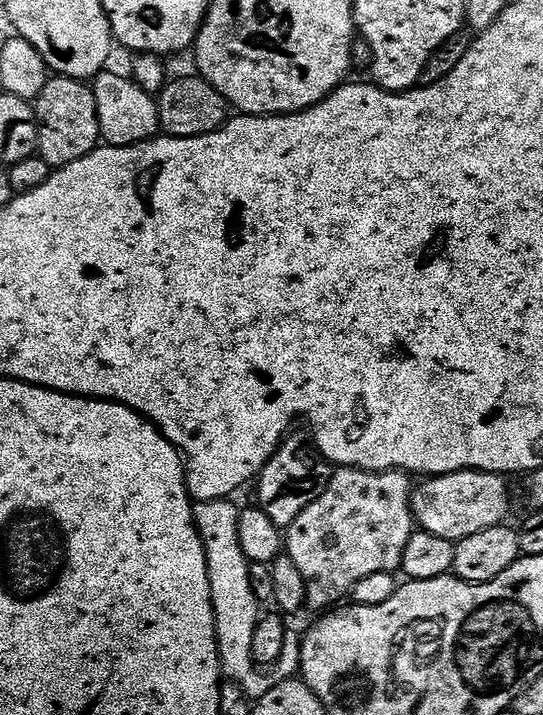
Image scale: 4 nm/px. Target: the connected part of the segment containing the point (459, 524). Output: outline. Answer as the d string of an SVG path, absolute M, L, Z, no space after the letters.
M451 472L445 476L429 476L419 481L420 485L411 489L408 504L412 507L415 523L425 532L432 533L438 538L453 542L465 540L470 534L478 534L482 530L492 528L496 524L505 523L509 518L508 506L510 496L500 496L500 484L492 480L494 472Z

